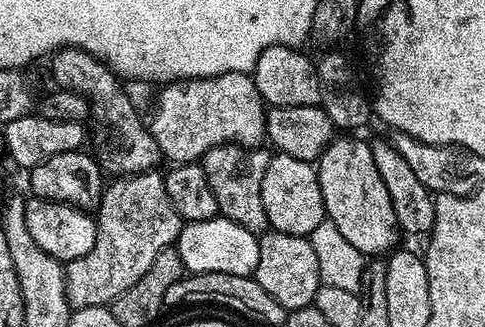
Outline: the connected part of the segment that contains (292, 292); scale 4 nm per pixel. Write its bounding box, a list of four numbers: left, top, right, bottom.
[256,229,323,311]

